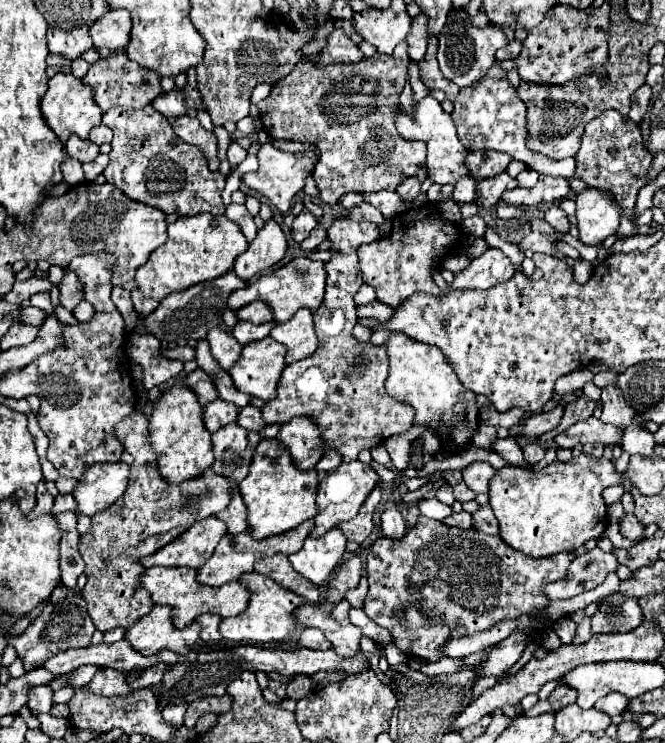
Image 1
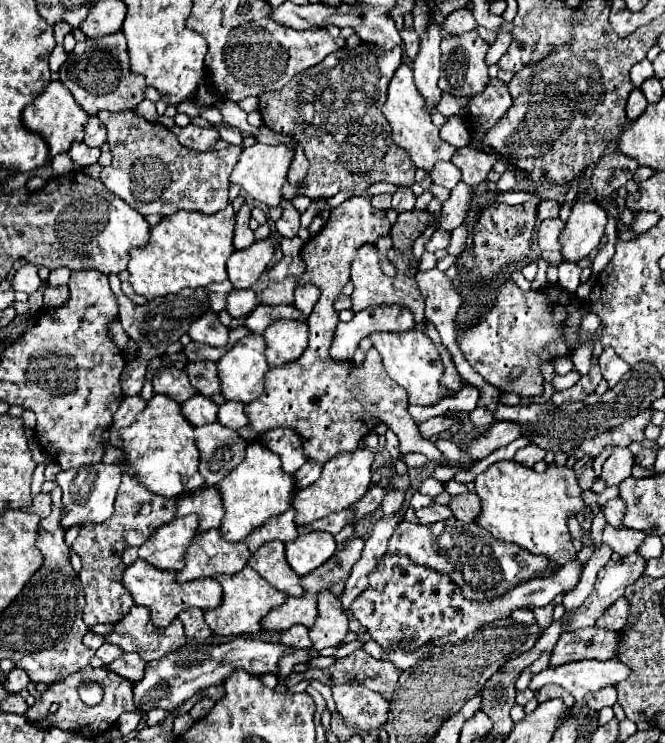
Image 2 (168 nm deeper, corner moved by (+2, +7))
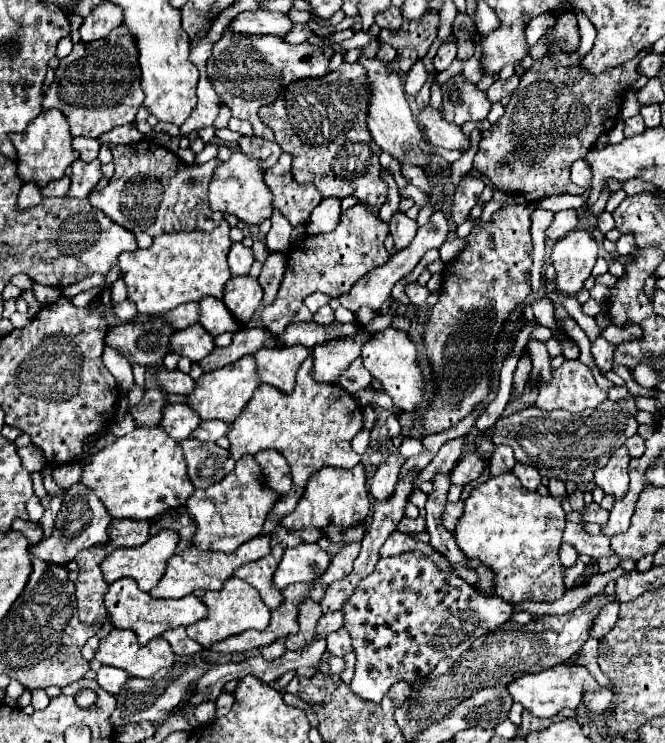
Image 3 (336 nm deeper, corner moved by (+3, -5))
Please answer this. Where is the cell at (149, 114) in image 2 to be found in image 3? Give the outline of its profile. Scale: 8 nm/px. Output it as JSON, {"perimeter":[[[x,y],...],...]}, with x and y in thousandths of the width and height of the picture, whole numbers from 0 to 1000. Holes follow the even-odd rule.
{"perimeter":[[[192,167],[192,170],[180,170],[180,172],[171,172],[165,175],[156,186],[150,186],[150,194],[159,194],[159,191],[168,191],[168,194],[195,194],[195,191],[211,191],[217,186],[217,180],[205,172],[205,167]]]}

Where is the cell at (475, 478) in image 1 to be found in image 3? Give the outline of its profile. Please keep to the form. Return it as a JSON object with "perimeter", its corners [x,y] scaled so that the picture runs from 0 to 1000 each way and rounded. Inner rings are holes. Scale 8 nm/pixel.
{"perimeter":[[[620,587],[605,590],[605,598],[602,598],[602,611],[605,611],[608,616],[629,614],[629,611],[635,611],[635,608],[641,608],[641,603],[638,603],[638,598],[635,598],[635,592],[632,592],[632,590],[620,590]]]}

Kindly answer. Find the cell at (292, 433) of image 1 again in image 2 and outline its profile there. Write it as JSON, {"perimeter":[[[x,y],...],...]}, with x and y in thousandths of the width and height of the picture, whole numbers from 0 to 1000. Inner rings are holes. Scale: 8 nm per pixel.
{"perimeter":[[[414,576],[392,587],[392,595],[423,616],[423,630],[432,638],[444,638],[456,624],[456,598],[453,590],[435,576]]]}

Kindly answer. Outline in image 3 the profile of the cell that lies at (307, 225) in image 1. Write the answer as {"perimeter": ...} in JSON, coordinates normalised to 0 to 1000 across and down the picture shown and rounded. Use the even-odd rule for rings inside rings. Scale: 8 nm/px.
{"perimeter":[[[412,283],[409,288],[409,307],[400,315],[400,331],[409,339],[424,339],[436,331],[436,312],[439,312],[439,301],[418,285]]]}

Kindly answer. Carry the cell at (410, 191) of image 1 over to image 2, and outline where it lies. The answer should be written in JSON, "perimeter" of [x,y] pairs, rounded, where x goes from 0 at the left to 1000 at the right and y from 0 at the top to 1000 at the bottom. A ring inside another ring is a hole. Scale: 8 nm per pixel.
{"perimeter":[[[600,253],[597,261],[591,261],[591,277],[588,277],[597,288],[603,285],[618,285],[624,280],[624,264],[618,258],[618,253]]]}

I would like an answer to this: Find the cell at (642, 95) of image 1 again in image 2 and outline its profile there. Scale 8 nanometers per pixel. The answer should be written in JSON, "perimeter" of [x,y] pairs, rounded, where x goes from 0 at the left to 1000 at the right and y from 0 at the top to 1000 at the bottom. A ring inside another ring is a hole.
{"perimeter":[[[952,121],[949,129],[946,129],[946,135],[943,135],[943,145],[940,145],[943,162],[946,162],[946,164],[958,162],[958,159],[967,153],[970,145],[973,145],[973,135],[970,135],[967,124],[964,124],[964,121]]]}

